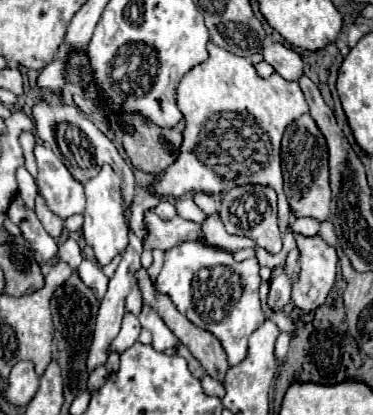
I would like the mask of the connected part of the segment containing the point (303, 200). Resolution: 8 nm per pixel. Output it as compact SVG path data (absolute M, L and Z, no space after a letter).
M303 114L287 126L281 144L281 168L285 178L285 196L291 206L291 214L295 218L309 216L319 222L329 220L329 152L321 130L309 114Z

